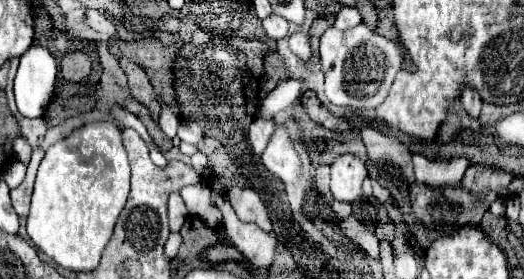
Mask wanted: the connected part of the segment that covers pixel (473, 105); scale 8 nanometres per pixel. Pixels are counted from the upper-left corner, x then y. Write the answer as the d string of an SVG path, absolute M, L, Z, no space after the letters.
M465 89L463 95L461 95L461 103L463 103L463 109L473 117L473 119L479 119L481 115L481 99L479 99L479 93L473 91L473 89Z

